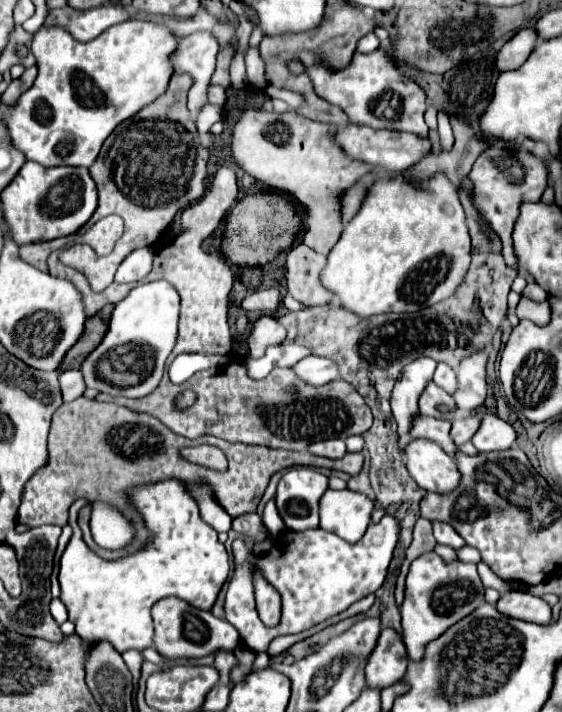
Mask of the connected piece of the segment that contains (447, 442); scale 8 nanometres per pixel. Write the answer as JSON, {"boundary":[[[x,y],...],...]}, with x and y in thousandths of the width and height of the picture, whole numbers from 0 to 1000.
{"boundary":[[[735,583],[731,586],[731,614],[756,614],[756,617],[767,617],[774,619],[778,625],[785,625],[788,633],[799,633],[799,639],[806,639],[810,633],[810,625],[799,614],[799,605],[802,605],[802,594],[792,591],[792,588],[774,588],[774,586],[760,586],[760,583]]]}

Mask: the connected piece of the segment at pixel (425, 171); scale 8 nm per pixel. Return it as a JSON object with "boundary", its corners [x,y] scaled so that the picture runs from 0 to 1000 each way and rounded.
{"boundary":[[[802,167],[802,176],[806,176],[806,187],[810,187],[806,209],[799,215],[785,212],[785,218],[778,218],[778,221],[760,218],[756,223],[738,229],[724,240],[714,240],[717,249],[728,246],[731,251],[760,254],[760,251],[767,251],[767,246],[788,243],[806,260],[817,260],[817,254],[838,240],[849,218],[859,209],[867,209],[870,204],[852,198],[824,170]]]}

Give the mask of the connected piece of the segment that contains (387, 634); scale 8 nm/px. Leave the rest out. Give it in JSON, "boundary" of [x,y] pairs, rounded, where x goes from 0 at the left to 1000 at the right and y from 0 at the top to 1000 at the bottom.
{"boundary":[[[681,883],[667,912],[653,923],[649,959],[653,968],[685,968],[706,959],[724,940],[724,914],[717,909],[714,892]]]}

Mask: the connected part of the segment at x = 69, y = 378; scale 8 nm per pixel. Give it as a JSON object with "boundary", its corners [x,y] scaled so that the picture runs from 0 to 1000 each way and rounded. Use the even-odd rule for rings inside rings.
{"boundary":[[[116,521],[105,527],[105,541],[109,541],[109,555],[112,555],[112,566],[126,566],[130,560],[144,558],[151,549],[151,538],[148,529],[141,527],[141,521]]]}

